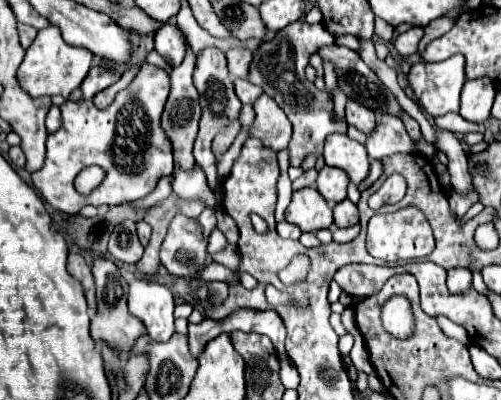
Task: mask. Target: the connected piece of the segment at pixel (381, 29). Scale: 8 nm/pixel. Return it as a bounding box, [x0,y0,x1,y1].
[376,18,394,42]

